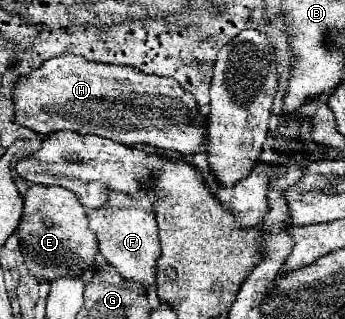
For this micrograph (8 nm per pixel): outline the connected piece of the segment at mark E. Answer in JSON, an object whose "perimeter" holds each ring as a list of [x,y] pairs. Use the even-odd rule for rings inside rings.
{"perimeter":[[[34,184],[24,194],[24,216],[16,230],[20,240],[20,252],[26,260],[30,276],[38,282],[52,282],[62,276],[80,276],[84,284],[90,284],[92,276],[100,268],[100,248],[96,232],[88,226],[88,212],[80,198],[60,186]]]}

